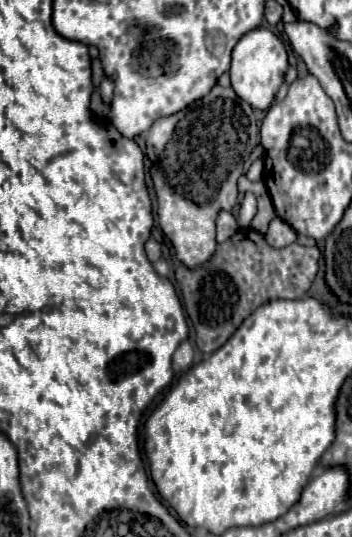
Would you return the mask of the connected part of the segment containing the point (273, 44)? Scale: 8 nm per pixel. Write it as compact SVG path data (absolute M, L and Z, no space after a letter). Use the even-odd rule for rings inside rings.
M257 27L255 31L247 31L247 35L243 35L239 39L239 43L233 47L231 69L229 69L231 87L253 109L267 111L275 99L277 89L281 87L281 83L285 79L287 67L289 67L287 65L287 49L281 43L281 39L275 37L269 29Z

